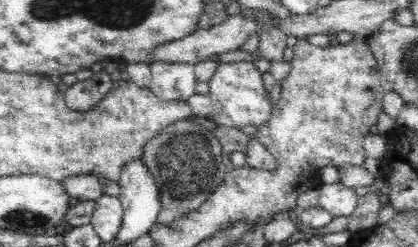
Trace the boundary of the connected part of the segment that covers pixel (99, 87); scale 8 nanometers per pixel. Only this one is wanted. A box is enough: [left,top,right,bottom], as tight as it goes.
[65,70,112,112]

